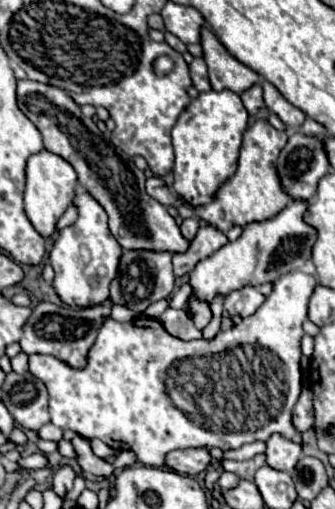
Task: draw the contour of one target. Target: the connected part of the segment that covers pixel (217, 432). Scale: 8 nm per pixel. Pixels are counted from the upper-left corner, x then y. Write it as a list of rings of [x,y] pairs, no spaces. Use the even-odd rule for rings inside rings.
[[[302,271],[286,273],[282,279],[278,279],[278,281],[274,283],[270,297],[262,303],[262,307],[260,307],[252,317],[242,319],[238,325],[234,325],[234,327],[228,329],[228,331],[220,331],[220,333],[216,335],[214,341],[204,341],[204,339],[198,339],[198,341],[180,341],[180,339],[168,335],[168,331],[162,327],[162,323],[160,323],[158,319],[144,319],[144,317],[138,317],[138,319],[128,321],[128,323],[118,323],[118,321],[114,321],[114,319],[106,319],[106,323],[102,325],[102,331],[98,331],[98,339],[96,339],[96,343],[94,343],[90,355],[88,355],[88,365],[86,365],[82,371],[74,371],[72,367],[66,367],[66,363],[56,361],[56,359],[52,359],[50,355],[30,355],[30,373],[34,373],[34,375],[46,385],[46,389],[48,389],[48,393],[50,393],[50,419],[52,419],[54,425],[58,425],[60,429],[70,429],[70,431],[78,433],[80,437],[84,437],[84,439],[88,439],[88,441],[94,439],[94,437],[98,437],[98,439],[102,439],[102,441],[104,441],[106,445],[110,445],[110,447],[112,447],[112,441],[116,441],[120,449],[132,449],[132,451],[138,455],[138,461],[140,461],[142,465],[148,465],[148,467],[164,467],[164,457],[166,457],[166,453],[170,453],[170,451],[174,451],[174,449],[218,447],[218,449],[226,451],[226,449],[238,449],[238,447],[242,447],[244,443],[266,441],[266,439],[268,439],[270,435],[274,435],[274,433],[280,433],[282,437],[286,437],[286,439],[290,439],[290,441],[302,445],[302,433],[296,431],[296,427],[294,427],[294,423],[292,423],[292,411],[294,411],[294,405],[296,405],[296,401],[298,401],[298,397],[300,397],[300,379],[302,379],[302,375],[300,375],[300,357],[302,357],[302,353],[300,353],[300,339],[302,339],[302,335],[304,335],[302,323],[306,321],[306,307],[308,307],[308,299],[310,299],[314,287],[316,287],[316,279],[314,279],[312,275],[306,275],[306,273],[302,273]],[[248,345],[256,345],[260,351],[262,351],[262,349],[268,349],[268,351],[272,353],[272,357],[260,357],[260,355],[258,355],[258,357],[250,357],[250,355],[244,353],[244,349],[242,349],[242,347],[248,347]],[[184,359],[190,361],[190,363],[194,363],[194,369],[204,369],[204,371],[206,371],[206,373],[204,373],[204,375],[206,375],[206,385],[210,385],[210,387],[222,387],[222,405],[218,403],[216,409],[210,409],[208,405],[204,405],[206,409],[196,409],[196,411],[192,413],[190,419],[186,417],[186,413],[184,413],[182,409],[178,409],[178,407],[172,403],[170,395],[166,393],[166,383],[164,383],[164,381],[166,381],[168,369],[170,369],[174,363],[184,361]]]

